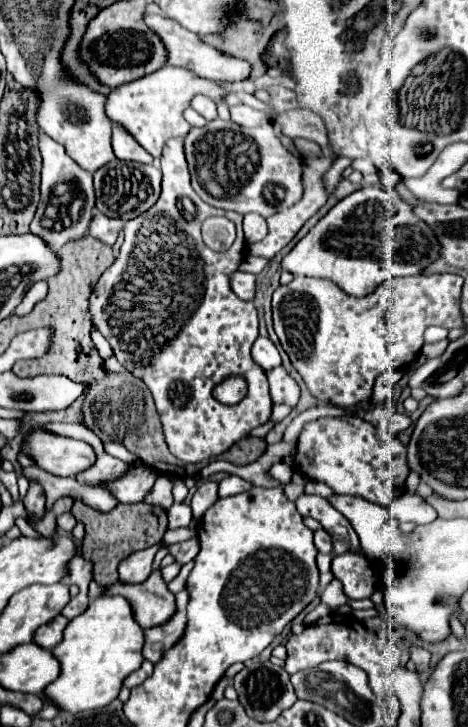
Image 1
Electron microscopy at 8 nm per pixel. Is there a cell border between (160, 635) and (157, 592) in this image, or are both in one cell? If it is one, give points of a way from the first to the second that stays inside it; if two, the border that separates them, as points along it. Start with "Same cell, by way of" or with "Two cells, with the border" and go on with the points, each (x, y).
Two cells, with the border (144, 629), (159, 626), (159, 624), (164, 624), (169, 618), (171, 618), (172, 615), (174, 615), (176, 610), (176, 595)

